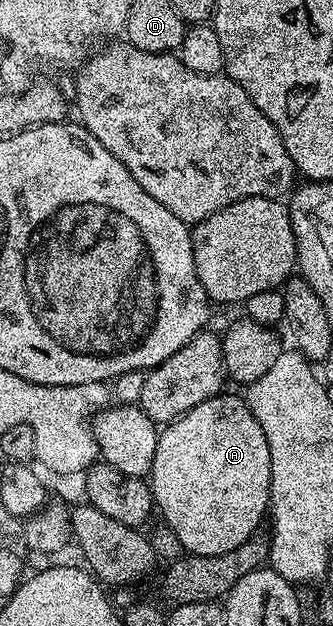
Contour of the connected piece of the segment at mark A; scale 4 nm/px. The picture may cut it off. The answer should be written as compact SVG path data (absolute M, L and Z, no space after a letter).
M228 391L207 399L195 407L191 407L191 411L187 411L183 416L176 417L174 421L168 422L158 432L155 459L153 460L151 471L147 475L147 484L153 491L153 503L159 517L161 513L160 520L164 524L169 525L171 531L179 537L184 552L195 557L223 555L223 551L235 551L235 547L247 543L247 539L262 528L261 520L266 520L269 507L270 483L271 451L267 447L267 435L263 435L263 427L259 427L259 419L255 419L255 415L251 415L249 404L245 402L244 396L237 395L237 397L232 397Z

